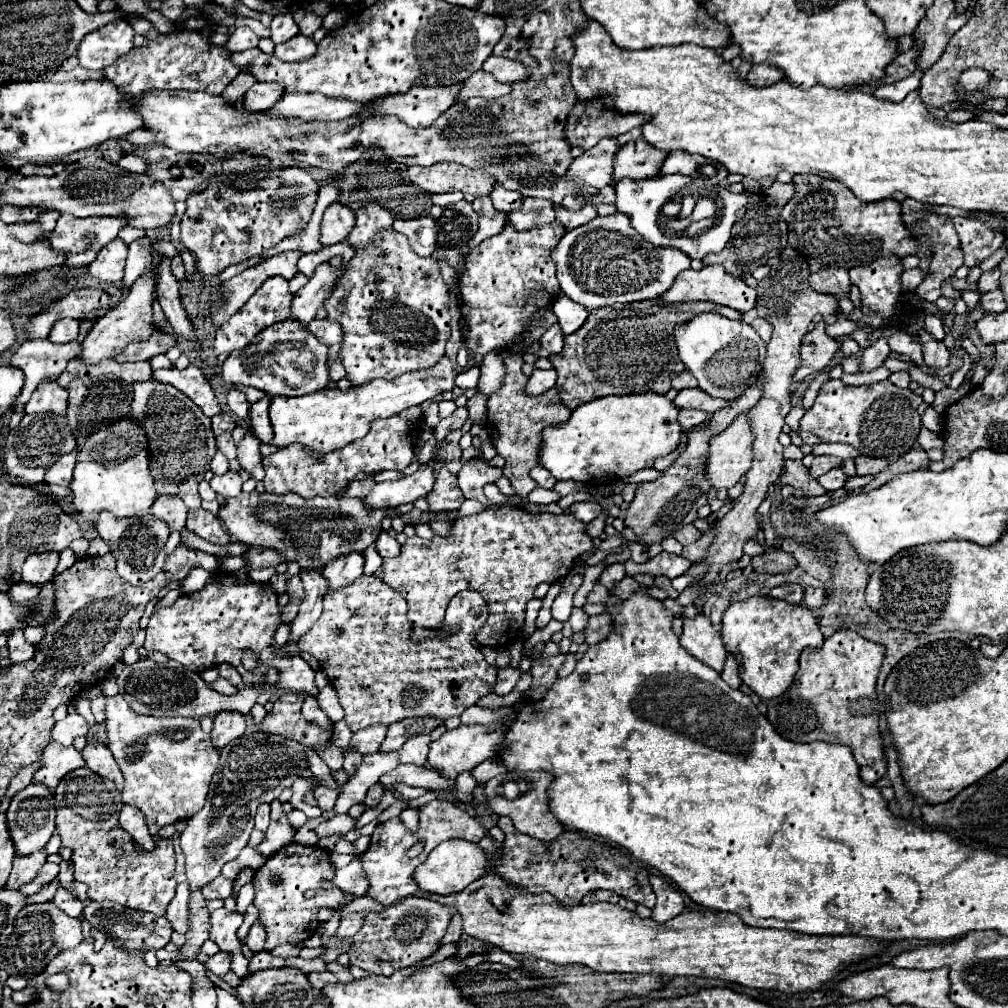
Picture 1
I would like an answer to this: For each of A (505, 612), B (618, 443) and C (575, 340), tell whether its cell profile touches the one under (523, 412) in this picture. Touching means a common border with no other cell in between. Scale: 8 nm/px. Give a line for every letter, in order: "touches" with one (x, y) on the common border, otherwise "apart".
A: touches (504, 505)
B: touches (541, 431)
C: touches (561, 400)

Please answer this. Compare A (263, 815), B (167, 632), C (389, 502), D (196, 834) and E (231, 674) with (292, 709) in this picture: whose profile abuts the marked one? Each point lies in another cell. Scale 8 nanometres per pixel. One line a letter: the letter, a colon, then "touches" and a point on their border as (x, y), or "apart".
A: apart
B: touches (293, 691)
C: apart
D: touches (281, 735)
E: apart

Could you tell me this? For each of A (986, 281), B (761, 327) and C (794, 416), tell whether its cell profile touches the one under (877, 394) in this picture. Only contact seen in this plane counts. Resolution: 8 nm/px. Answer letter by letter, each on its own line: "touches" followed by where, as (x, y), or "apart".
A: apart
B: apart
C: touches (799, 420)

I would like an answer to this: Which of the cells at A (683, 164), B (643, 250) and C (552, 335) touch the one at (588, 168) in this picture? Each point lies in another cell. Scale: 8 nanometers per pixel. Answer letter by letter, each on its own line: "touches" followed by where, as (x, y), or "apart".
A: apart
B: apart
C: apart

